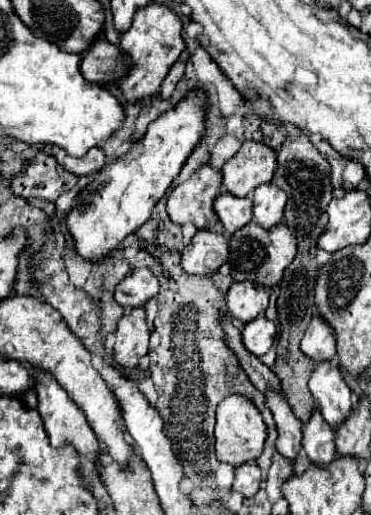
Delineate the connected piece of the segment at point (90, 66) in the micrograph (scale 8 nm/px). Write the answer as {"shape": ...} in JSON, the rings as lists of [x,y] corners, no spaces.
{"shape":[[[98,38],[82,56],[82,74],[90,82],[118,82],[128,74],[128,56],[120,46]]]}

